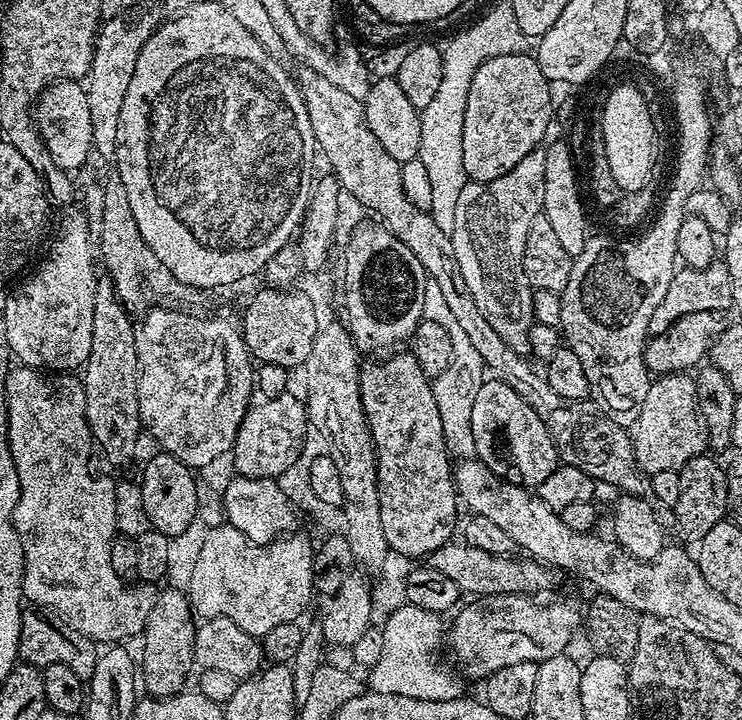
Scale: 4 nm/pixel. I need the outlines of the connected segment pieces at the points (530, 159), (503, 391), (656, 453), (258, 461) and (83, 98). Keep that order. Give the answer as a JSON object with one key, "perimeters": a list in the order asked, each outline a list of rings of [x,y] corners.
{"perimeters":[[[[537,150],[526,154],[526,158],[522,158],[522,162],[514,166],[514,170],[502,174],[502,178],[494,178],[494,182],[465,183],[462,194],[458,194],[458,206],[454,206],[454,226],[450,233],[457,266],[460,267],[462,278],[465,279],[475,305],[486,318],[486,322],[490,322],[494,332],[506,342],[506,346],[521,354],[529,351],[528,335],[534,323],[532,318],[534,289],[524,277],[524,247],[526,234],[530,234],[530,222],[534,222],[534,218],[541,215],[544,207],[542,182],[545,174],[546,158],[543,151]]],[[[488,378],[474,398],[474,414],[470,414],[474,430],[475,459],[482,461],[494,475],[511,484],[535,490],[558,466],[558,457],[550,430],[510,388],[500,381]]],[[[688,374],[661,375],[646,390],[646,402],[630,426],[634,458],[649,477],[658,470],[679,470],[706,448],[706,433],[696,410],[696,382]]],[[[291,391],[284,392],[278,398],[261,399],[260,404],[253,403],[242,418],[236,441],[232,443],[230,461],[236,469],[235,475],[258,480],[276,480],[283,472],[288,472],[296,464],[300,451],[304,448],[304,435],[310,432],[308,410],[303,399],[292,396]]],[[[53,80],[51,84],[48,85],[47,88],[43,89],[35,97],[34,100],[34,119],[36,122],[36,128],[40,131],[40,136],[46,142],[46,150],[50,150],[50,158],[54,158],[54,162],[58,162],[58,166],[63,170],[63,172],[67,172],[69,174],[75,173],[75,168],[80,168],[84,163],[87,162],[88,156],[89,158],[93,155],[93,144],[92,144],[92,135],[94,134],[94,126],[91,125],[90,120],[90,109],[89,103],[87,101],[87,87],[81,81],[78,80]]]]}

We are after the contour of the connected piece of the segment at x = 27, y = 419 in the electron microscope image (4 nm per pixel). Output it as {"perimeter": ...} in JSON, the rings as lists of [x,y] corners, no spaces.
{"perimeter":[[[27,366],[13,367],[8,373],[8,441],[20,487],[12,525],[22,542],[24,555],[23,599],[55,614],[97,645],[112,646],[124,642],[127,636],[139,637],[143,633],[158,592],[151,584],[125,582],[114,574],[114,566],[110,566],[110,546],[117,539],[116,488],[106,477],[92,476],[94,441],[86,422],[84,385],[74,377],[60,374],[51,384],[43,371]]]}

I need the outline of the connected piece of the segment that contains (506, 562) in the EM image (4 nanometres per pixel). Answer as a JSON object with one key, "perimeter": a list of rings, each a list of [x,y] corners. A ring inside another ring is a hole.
{"perimeter":[[[449,542],[438,546],[438,550],[426,557],[426,564],[427,567],[438,570],[438,574],[445,574],[446,578],[453,579],[461,593],[477,597],[497,596],[498,593],[534,594],[536,590],[544,587],[550,578],[549,569],[540,561],[518,556],[490,555],[486,550],[463,542]]]}

